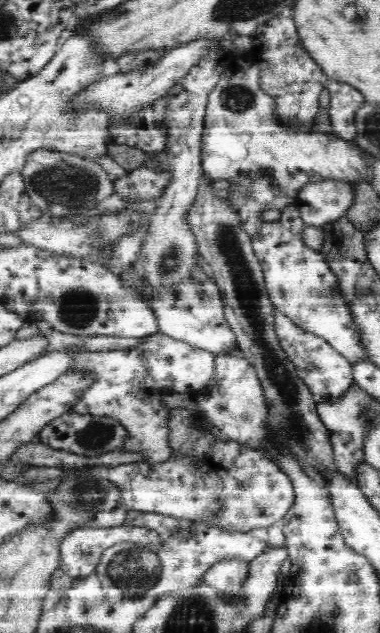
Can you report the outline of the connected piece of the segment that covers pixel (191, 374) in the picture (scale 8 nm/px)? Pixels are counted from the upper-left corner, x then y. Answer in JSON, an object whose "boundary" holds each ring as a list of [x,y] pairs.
{"boundary":[[[168,335],[153,336],[146,344],[141,344],[140,349],[148,353],[152,374],[160,385],[168,387],[172,393],[195,393],[207,387],[215,377],[216,357],[205,349],[198,349],[183,340],[178,340]]]}

